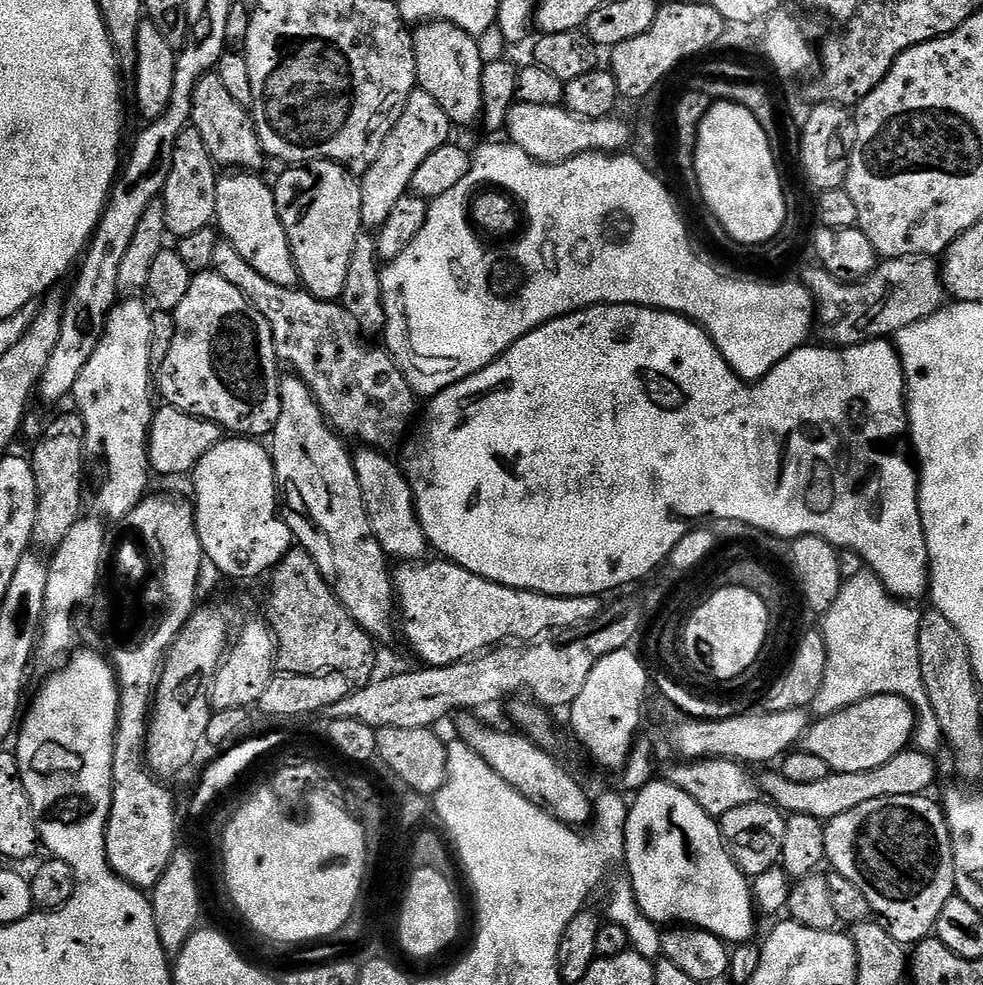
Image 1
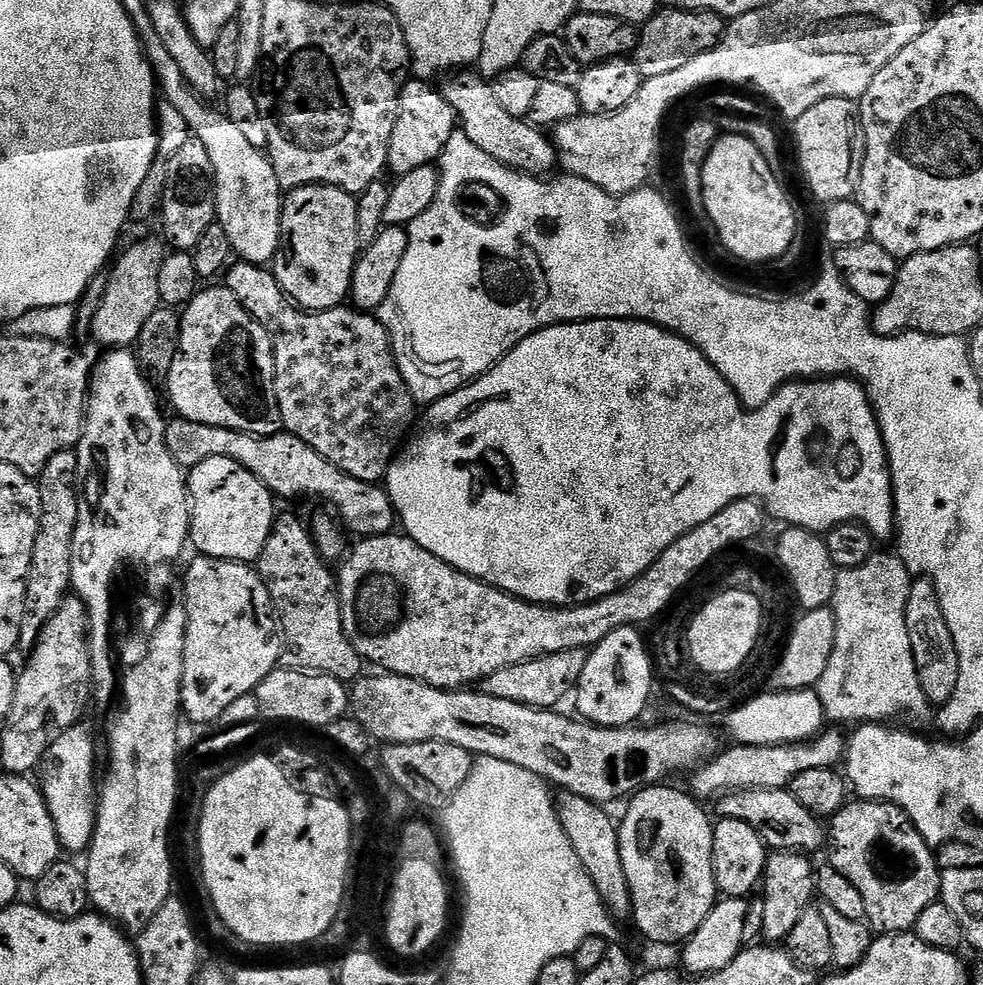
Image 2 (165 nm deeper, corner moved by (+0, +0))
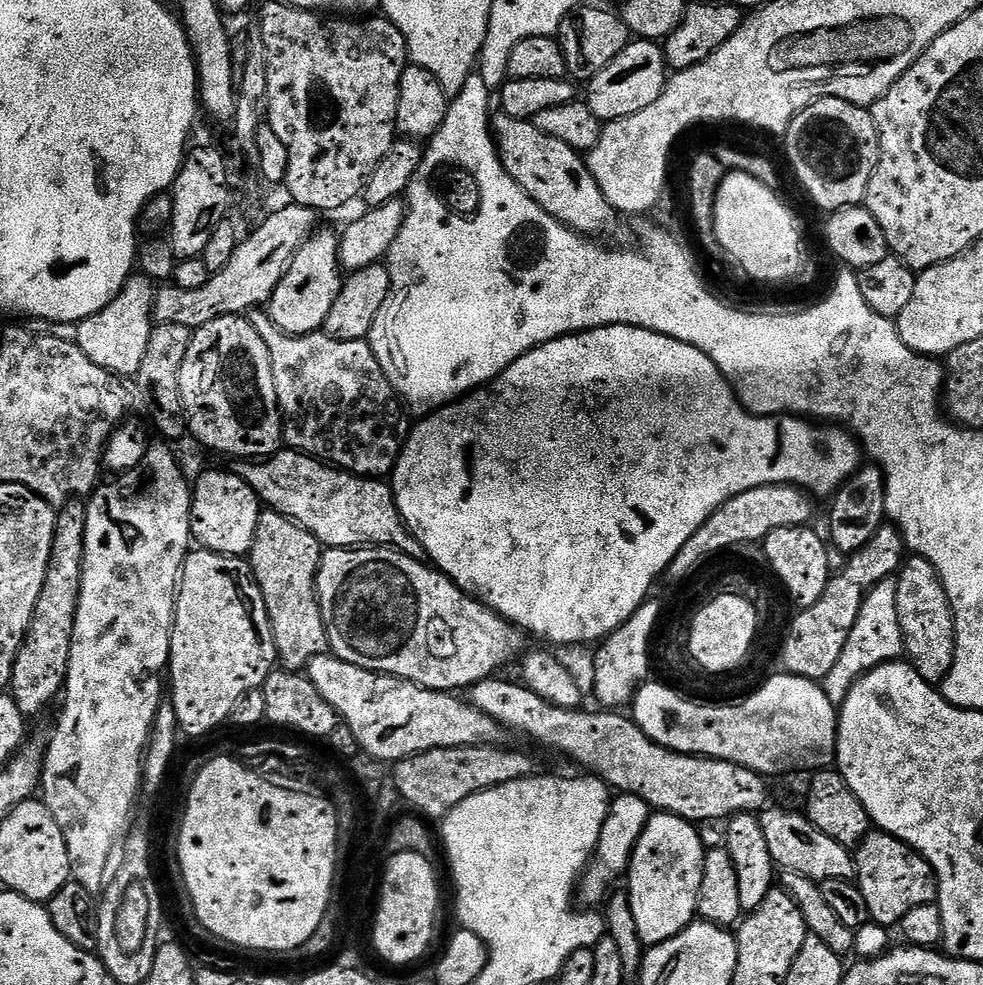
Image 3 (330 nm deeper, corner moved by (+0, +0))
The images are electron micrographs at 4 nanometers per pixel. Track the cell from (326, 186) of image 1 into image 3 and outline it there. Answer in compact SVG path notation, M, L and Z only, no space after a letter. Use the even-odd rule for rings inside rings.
M323 228L313 232L294 254L266 305L274 326L288 336L305 336L321 331L326 314L330 314L330 306L334 306L334 298L338 298L340 293L340 238L335 231L332 233L330 229Z

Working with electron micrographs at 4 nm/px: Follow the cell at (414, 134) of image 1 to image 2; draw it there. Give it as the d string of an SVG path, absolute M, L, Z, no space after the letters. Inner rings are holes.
M409 78L400 90L400 109L390 138L387 171L399 178L418 170L418 166L435 165L439 161L446 142L450 142L453 132L457 131L456 111L446 102L443 91L435 88L435 83L427 79Z

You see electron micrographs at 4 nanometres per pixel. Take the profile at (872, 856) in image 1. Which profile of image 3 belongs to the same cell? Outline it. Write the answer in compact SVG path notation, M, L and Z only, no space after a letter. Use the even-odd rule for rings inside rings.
M873 830L854 849L854 877L870 906L871 923L896 926L914 906L933 903L937 899L936 873L908 844L888 832Z

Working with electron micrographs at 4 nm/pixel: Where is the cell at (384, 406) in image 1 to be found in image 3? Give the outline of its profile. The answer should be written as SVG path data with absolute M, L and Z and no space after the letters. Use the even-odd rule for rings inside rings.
M264 310L253 311L250 319L254 330L258 330L258 338L262 338L262 342L266 342L266 350L270 350L283 443L293 452L315 456L354 476L387 477L395 468L400 451L404 449L410 423L404 417L405 405L394 395L393 386L386 378L371 343L368 340L338 342L338 338L330 338L322 330L305 336L288 336L274 326Z

